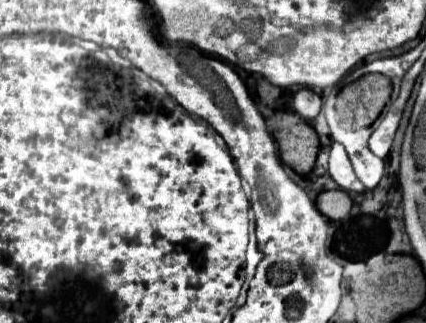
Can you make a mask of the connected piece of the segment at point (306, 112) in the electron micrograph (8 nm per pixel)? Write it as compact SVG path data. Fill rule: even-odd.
M300 88L294 94L294 110L306 120L312 120L312 118L318 116L320 104L322 104L320 96L316 92L312 92L310 88Z

